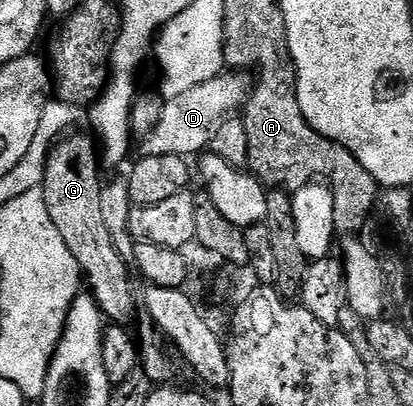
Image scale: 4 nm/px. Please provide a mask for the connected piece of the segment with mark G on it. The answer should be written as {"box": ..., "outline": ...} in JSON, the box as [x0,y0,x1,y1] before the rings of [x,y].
{"box":[42,133,138,326],"outline":[[[76,133],[61,137],[48,154],[42,187],[44,199],[50,208],[50,220],[54,220],[54,228],[58,228],[62,240],[66,240],[70,256],[78,260],[87,289],[100,306],[105,319],[118,326],[128,326],[136,314],[138,292],[136,296],[132,278],[128,275],[130,266],[123,262],[122,256],[114,248],[102,217],[102,158],[93,139],[91,142],[86,135]]]}

